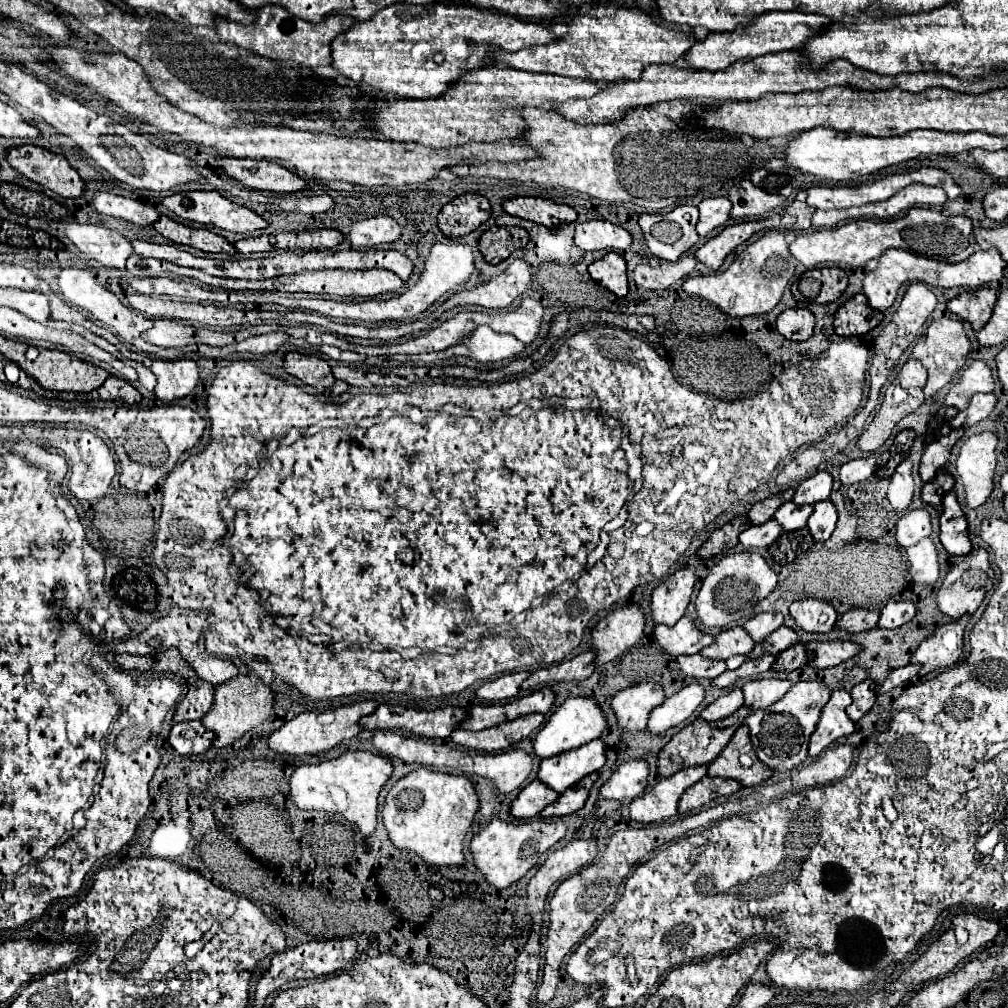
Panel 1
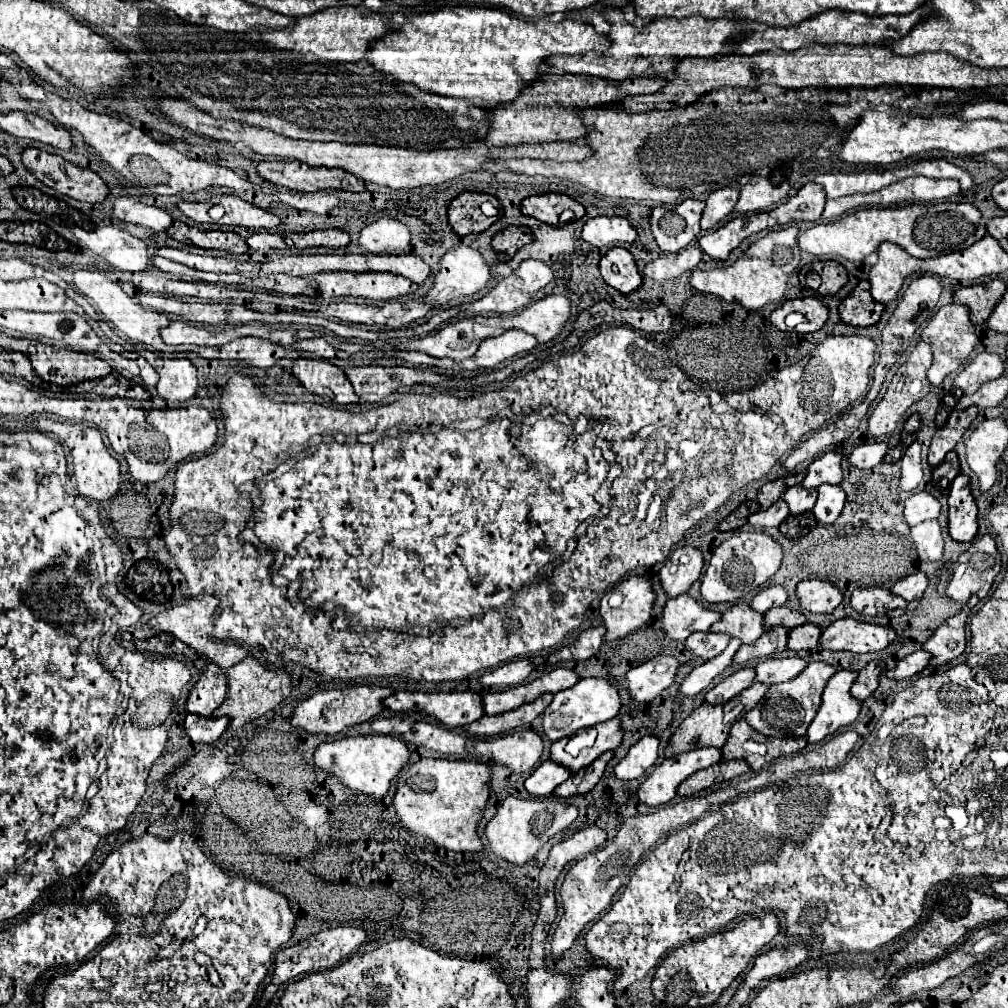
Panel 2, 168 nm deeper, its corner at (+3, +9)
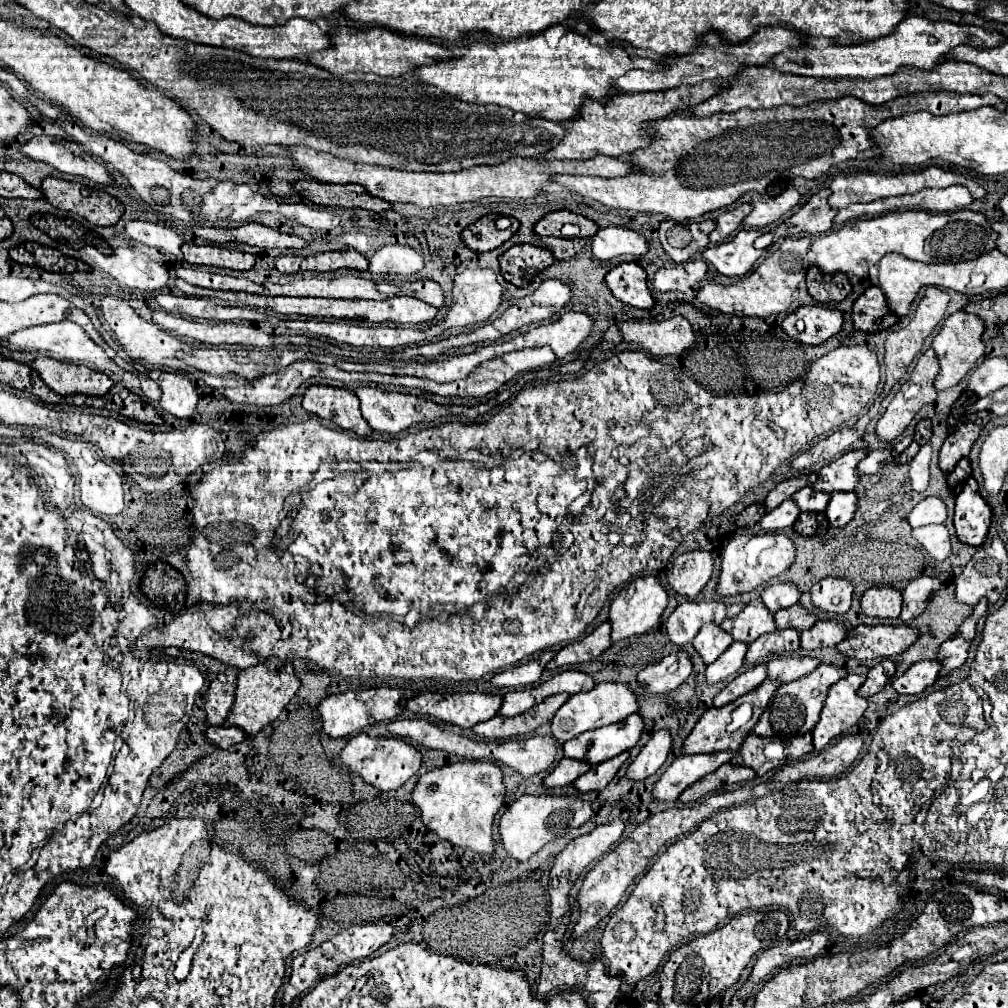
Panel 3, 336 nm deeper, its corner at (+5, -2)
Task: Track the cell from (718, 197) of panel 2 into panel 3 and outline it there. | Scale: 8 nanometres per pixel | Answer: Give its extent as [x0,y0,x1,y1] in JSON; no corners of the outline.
[710,204,752,244]

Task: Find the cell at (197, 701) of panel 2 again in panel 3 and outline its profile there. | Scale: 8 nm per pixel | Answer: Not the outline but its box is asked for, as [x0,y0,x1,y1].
[206,660,238,726]

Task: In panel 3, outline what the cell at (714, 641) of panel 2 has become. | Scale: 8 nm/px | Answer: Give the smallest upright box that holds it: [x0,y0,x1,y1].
[694,622,734,664]

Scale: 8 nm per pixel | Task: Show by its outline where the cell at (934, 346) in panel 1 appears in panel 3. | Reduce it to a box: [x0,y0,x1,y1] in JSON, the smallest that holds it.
[932,310,986,390]

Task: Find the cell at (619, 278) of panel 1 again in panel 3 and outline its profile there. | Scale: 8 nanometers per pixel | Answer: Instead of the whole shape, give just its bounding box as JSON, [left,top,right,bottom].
[606,262,654,310]

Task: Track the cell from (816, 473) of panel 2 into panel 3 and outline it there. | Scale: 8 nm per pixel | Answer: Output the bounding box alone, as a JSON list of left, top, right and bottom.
[814,448,868,492]

